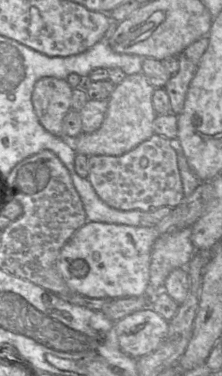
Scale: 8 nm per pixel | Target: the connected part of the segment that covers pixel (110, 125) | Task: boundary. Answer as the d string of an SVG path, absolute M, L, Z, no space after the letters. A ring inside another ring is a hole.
M143 73L126 75L109 96L106 115L98 130L92 133L82 133L78 137L62 136L61 138L76 153L87 156L119 156L132 150L154 134L154 120L157 117L152 104L154 90L155 88Z

